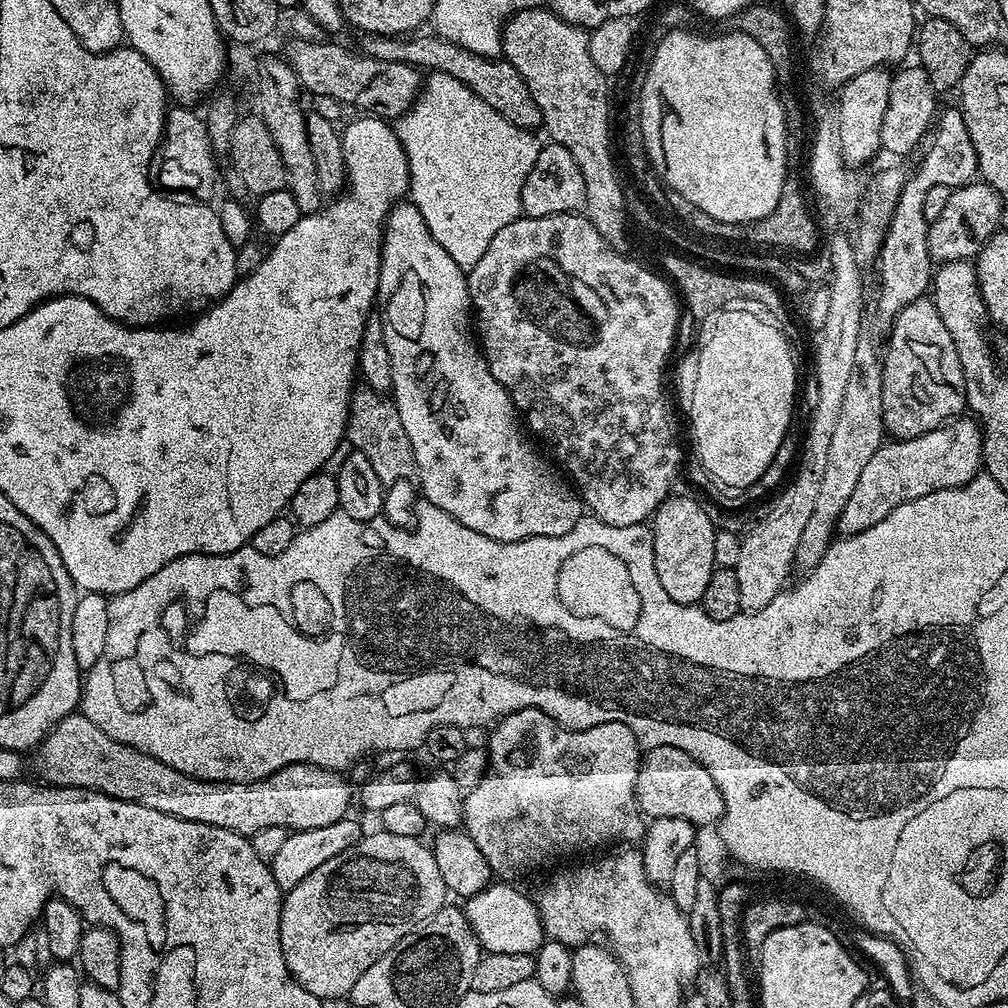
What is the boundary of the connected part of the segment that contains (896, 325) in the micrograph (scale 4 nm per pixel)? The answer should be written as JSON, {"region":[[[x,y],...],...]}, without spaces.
{"region":[[[921,298],[910,302],[891,321],[892,333],[888,336],[888,349],[882,352],[884,369],[882,370],[882,410],[884,411],[884,430],[889,437],[897,440],[909,440],[926,434],[935,428],[959,417],[965,411],[968,399],[964,393],[964,371],[942,318],[938,318],[936,303],[931,298]]]}

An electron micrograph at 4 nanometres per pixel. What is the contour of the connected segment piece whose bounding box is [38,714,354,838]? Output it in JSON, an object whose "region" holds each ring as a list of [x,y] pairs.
{"region":[[[73,714],[62,718],[45,736],[38,746],[40,752],[40,772],[49,785],[57,788],[89,788],[101,792],[114,800],[125,800],[128,804],[146,806],[150,810],[158,810],[162,814],[170,814],[179,820],[202,822],[206,826],[218,826],[222,830],[230,830],[239,836],[251,837],[258,830],[266,830],[266,826],[282,826],[289,832],[314,830],[318,826],[330,826],[330,822],[338,822],[349,815],[348,807],[354,802],[354,788],[343,780],[339,771],[330,768],[319,768],[313,764],[287,764],[264,780],[255,780],[249,784],[227,784],[224,780],[199,780],[193,776],[174,770],[174,766],[166,766],[166,762],[158,762],[158,758],[143,756],[138,750],[120,744],[110,738],[110,734],[102,734],[90,718],[82,714]]]}

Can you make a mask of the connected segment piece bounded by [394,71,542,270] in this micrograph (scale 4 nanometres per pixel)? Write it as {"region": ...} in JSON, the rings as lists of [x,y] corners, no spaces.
{"region":[[[433,71],[428,77],[411,108],[394,124],[408,159],[410,203],[418,206],[422,218],[426,218],[426,226],[430,226],[430,234],[434,234],[442,250],[446,250],[460,268],[471,270],[478,258],[486,254],[494,234],[498,234],[502,226],[521,219],[522,182],[526,182],[526,174],[530,174],[534,162],[538,162],[542,144],[532,137],[535,135],[529,129],[506,122],[494,106],[486,106],[474,90],[450,74]]]}

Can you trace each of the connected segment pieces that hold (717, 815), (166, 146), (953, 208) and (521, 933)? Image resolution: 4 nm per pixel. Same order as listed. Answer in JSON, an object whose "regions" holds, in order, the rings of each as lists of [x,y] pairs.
{"regions":[[[[663,744],[647,749],[641,755],[636,783],[636,804],[645,817],[653,820],[682,818],[697,826],[716,826],[724,815],[724,803],[718,786],[714,786],[714,780],[710,778],[710,774],[706,774],[698,761],[686,754],[686,750]]],[[[172,106],[167,109],[164,135],[160,137],[158,155],[155,157],[154,180],[161,189],[172,194],[189,192],[196,202],[208,202],[216,188],[217,157],[213,155],[210,138],[207,137],[205,117],[188,106]]],[[[973,182],[963,184],[960,188],[953,188],[942,214],[938,214],[938,218],[931,221],[928,226],[928,245],[933,261],[971,261],[987,240],[995,232],[1001,231],[1000,219],[1003,216],[1006,216],[1006,209],[989,184]]],[[[489,884],[478,894],[467,897],[462,911],[485,953],[533,955],[546,939],[537,901],[508,884]]]]}

